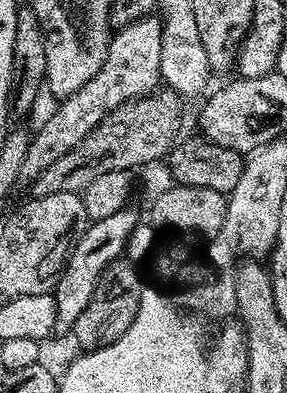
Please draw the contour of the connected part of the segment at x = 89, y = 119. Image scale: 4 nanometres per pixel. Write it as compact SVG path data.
M146 16L120 27L110 37L103 68L95 72L95 76L91 76L91 80L87 80L87 84L83 84L83 88L79 88L70 98L60 99L51 120L32 135L27 156L23 160L22 179L38 178L43 168L51 168L55 160L67 156L67 152L74 150L115 108L119 108L130 98L141 98L158 89L161 82L160 47L160 17Z

